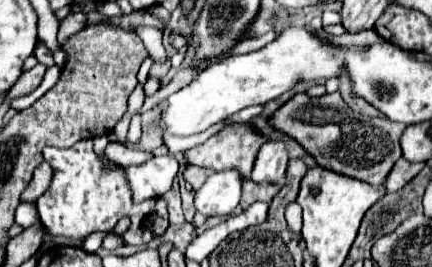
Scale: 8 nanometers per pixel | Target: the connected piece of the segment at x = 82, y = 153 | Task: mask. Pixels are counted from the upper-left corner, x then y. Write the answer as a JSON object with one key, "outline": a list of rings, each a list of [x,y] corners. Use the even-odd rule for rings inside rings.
{"outline":[[[92,139],[78,141],[72,147],[46,147],[44,161],[54,169],[48,191],[36,201],[42,225],[52,235],[62,235],[74,241],[86,239],[94,231],[110,231],[118,219],[128,215],[132,219],[130,229],[122,235],[128,245],[146,245],[154,235],[160,235],[168,227],[168,213],[164,199],[146,199],[140,205],[132,205],[130,189],[120,171],[104,173],[102,163],[92,151]],[[152,219],[152,233],[146,233],[144,221]]]}

